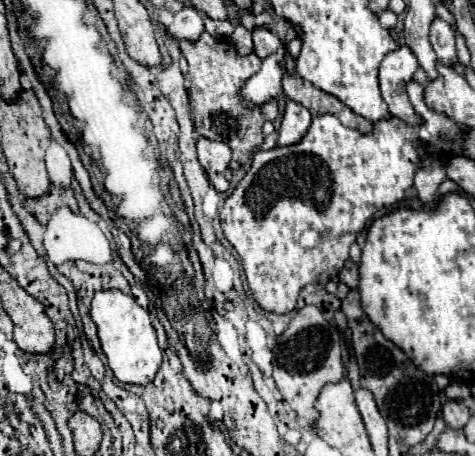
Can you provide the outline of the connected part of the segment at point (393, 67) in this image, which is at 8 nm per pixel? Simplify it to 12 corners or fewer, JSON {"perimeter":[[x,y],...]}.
{"perimeter":[[406,46],[380,66],[382,96],[404,124],[422,124],[406,94],[418,60]]}

